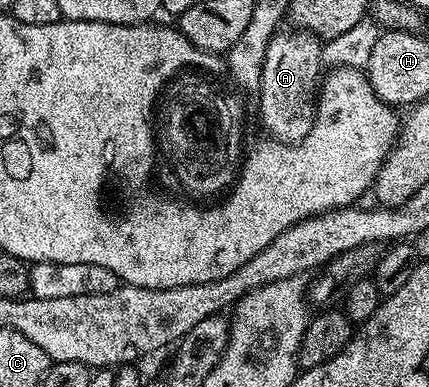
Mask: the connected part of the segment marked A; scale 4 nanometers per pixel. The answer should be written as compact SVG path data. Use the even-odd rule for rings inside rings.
M286 30L278 31L276 36L271 38L271 46L267 46L267 58L263 62L263 74L261 75L261 82L259 85L259 93L261 92L261 116L259 112L259 120L261 120L266 128L268 135L276 140L282 140L287 144L297 144L303 138L307 138L307 134L313 128L313 119L317 117L317 98L319 89L323 79L323 67L321 68L321 47L322 41L313 33L304 30L292 30L293 32L285 32Z

